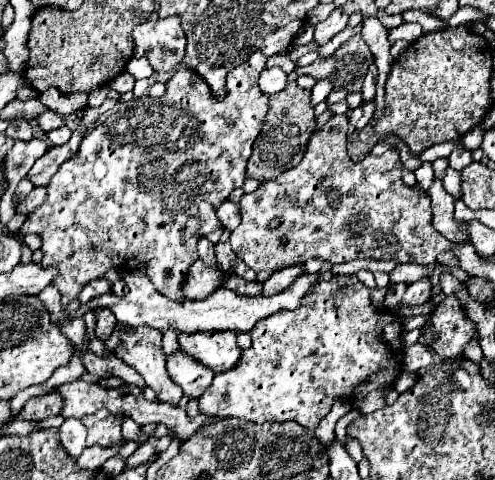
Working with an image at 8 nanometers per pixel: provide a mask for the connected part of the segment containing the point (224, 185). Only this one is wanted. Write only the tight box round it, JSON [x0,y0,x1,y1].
[20,51,268,309]

